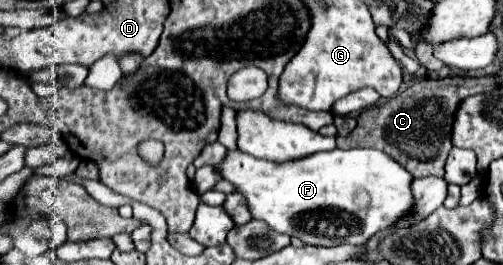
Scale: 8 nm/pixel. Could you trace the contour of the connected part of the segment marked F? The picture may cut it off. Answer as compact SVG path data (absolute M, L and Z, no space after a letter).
M354 148L354 150L330 150L318 152L308 158L288 160L284 164L274 164L270 160L260 160L244 152L228 150L228 156L214 166L214 170L236 186L246 198L246 204L256 220L264 220L272 230L288 236L298 236L310 246L340 246L340 244L364 244L378 230L390 228L398 218L412 210L410 192L410 172L406 172L388 154L374 148Z

